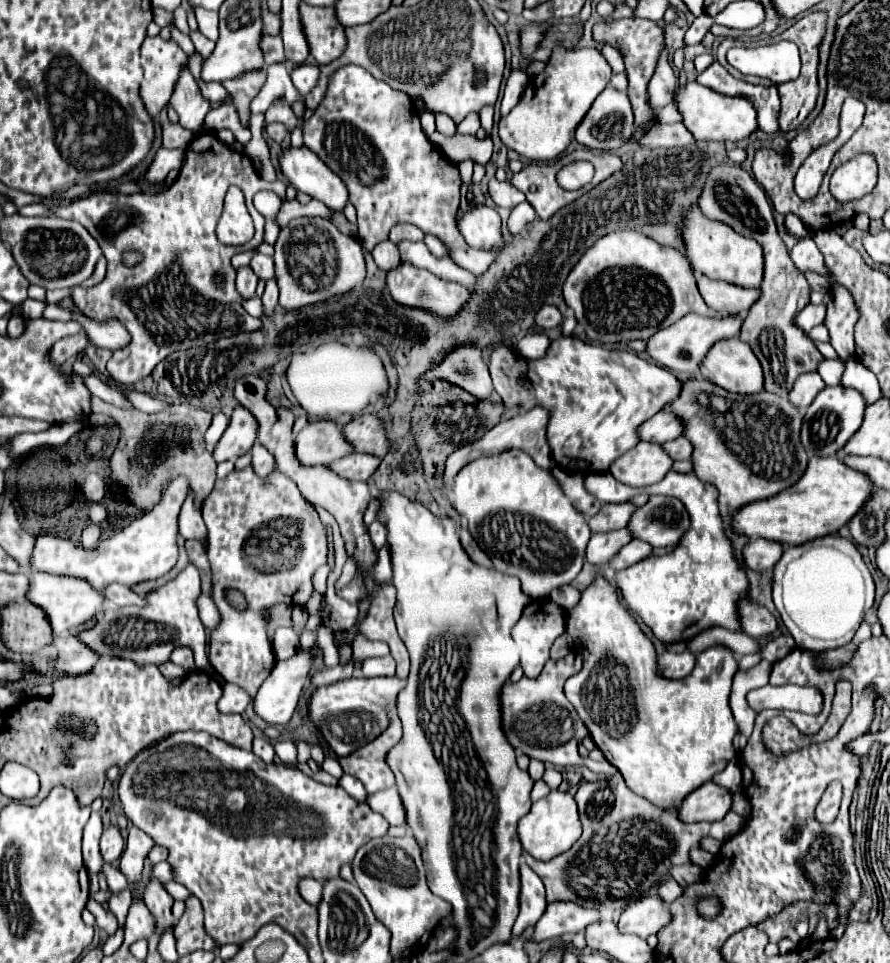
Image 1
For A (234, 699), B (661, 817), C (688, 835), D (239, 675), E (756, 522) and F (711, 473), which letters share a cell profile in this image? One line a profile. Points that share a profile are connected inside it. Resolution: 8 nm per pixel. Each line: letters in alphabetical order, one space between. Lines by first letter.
A
B C
D
E
F

